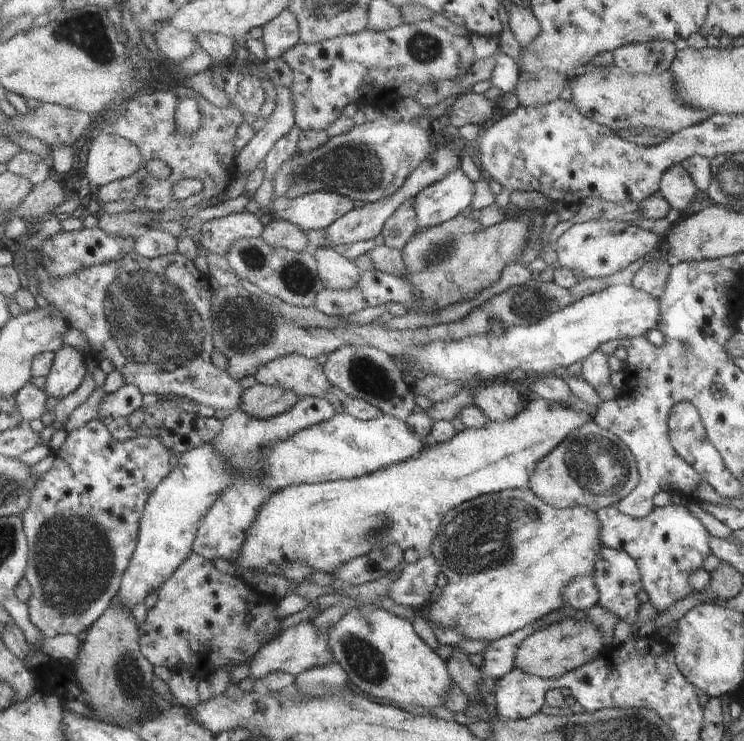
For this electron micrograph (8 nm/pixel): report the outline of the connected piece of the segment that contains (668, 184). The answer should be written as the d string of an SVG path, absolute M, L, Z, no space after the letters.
M680 165L671 166L660 176L658 192L670 208L683 211L693 202L698 187Z

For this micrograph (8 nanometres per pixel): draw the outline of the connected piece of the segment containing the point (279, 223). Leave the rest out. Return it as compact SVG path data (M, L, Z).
M281 219L271 220L266 226L263 241L271 247L287 248L291 251L305 251L313 249L309 240L301 234L301 228L291 222Z

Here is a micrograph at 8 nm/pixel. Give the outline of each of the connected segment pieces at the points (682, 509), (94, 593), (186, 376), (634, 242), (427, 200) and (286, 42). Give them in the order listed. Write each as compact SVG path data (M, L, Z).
M669 503L662 508L654 507L643 519L625 517L613 506L598 509L594 514L600 544L621 550L633 560L640 575L642 589L656 608L657 614L690 594L693 588L688 584L688 576L694 570L701 569L703 561L710 555L710 535L703 524L688 512L686 506Z
M95 418L83 427L71 431L67 440L59 449L51 451L51 454L54 455L53 464L46 474L38 478L30 493L29 507L21 515L30 546L30 561L25 574L32 587L31 599L27 603L28 610L33 625L46 636L57 637L71 634L83 638L95 625L95 622L110 608L122 588L123 576L126 574L131 560L134 559L134 553L138 549L138 537L143 516L146 514L146 506L150 502L151 494L158 490L158 487L171 474L173 468L169 464L169 458L172 457L173 453L169 447L156 437L140 437L129 441L116 440L106 428L103 420Z
M22 238L13 243L13 266L29 279L37 279L38 293L65 316L71 329L77 329L87 337L90 345L87 354L90 358L96 362L111 361L123 376L124 384L139 388L143 395L164 397L167 394L175 394L214 410L221 409L227 413L240 410L245 389L241 388L239 382L227 371L219 369L212 362L213 354L217 350L214 344L215 328L211 332L211 324L203 320L199 314L203 312L203 308L199 306L211 308L215 284L209 284L212 279L209 275L203 274L191 260L187 260L179 252L158 258L144 258L133 252L114 262L94 265L69 275L55 277L43 264L43 254L40 256L39 252L39 248L43 250L43 246L35 241L31 248L33 268L29 267L29 248L24 246L23 242Z
M597 220L573 224L551 247L558 267L578 270L581 278L597 279L609 277L638 259L651 256L662 238L629 223Z
M460 168L425 188L414 198L421 229L438 227L472 211L475 190L475 182Z
M288 9L263 27L263 32L267 59L283 57L300 44L298 21Z

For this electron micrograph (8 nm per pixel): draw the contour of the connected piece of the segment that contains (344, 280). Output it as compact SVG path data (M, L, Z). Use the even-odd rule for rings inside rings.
M329 247L314 249L314 255L318 259L319 277L330 290L348 291L359 286L361 272L357 264L341 256L337 250Z

